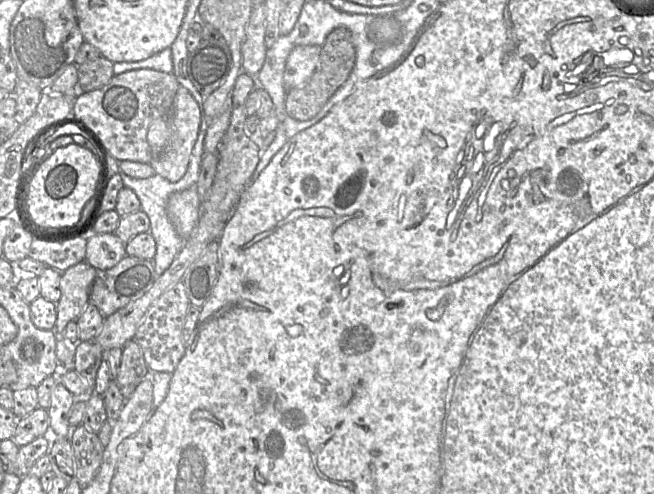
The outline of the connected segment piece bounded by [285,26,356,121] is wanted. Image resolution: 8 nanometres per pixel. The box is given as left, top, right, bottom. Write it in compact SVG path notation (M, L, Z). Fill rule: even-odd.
M338 27L328 34L321 48L319 62L311 78L301 87L291 89L285 97L288 116L307 121L314 118L335 91L348 79L356 62L356 49L351 32L346 27Z

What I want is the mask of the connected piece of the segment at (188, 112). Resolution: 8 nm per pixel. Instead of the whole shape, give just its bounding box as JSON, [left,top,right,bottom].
[147,86,200,183]

